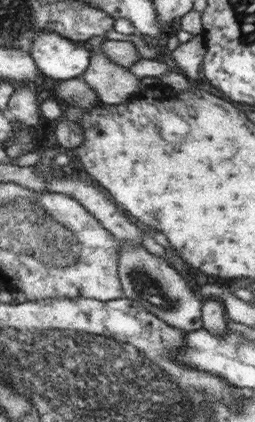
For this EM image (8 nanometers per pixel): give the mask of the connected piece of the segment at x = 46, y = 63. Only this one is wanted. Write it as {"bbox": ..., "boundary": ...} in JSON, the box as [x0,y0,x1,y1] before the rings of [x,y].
{"bbox":[29,31,92,81],"boundary":[[[46,31],[37,36],[33,49],[29,50],[33,58],[36,59],[36,65],[48,77],[56,81],[72,81],[73,79],[84,76],[92,66],[92,52],[84,43],[71,41],[69,38],[57,32]]]}

